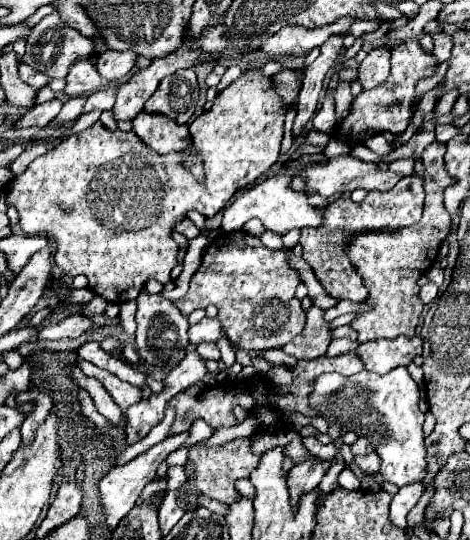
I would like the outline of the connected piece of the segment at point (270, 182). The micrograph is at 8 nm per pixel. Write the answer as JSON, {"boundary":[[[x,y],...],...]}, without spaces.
{"boundary":[[[275,175],[271,179],[265,179],[261,183],[257,183],[255,187],[247,189],[245,193],[241,193],[241,197],[237,197],[233,201],[231,207],[225,209],[223,213],[223,231],[231,233],[231,231],[239,231],[249,219],[257,217],[265,229],[277,233],[277,235],[285,235],[291,229],[303,229],[303,227],[321,227],[323,221],[323,209],[317,209],[313,205],[307,203],[305,193],[301,191],[293,191],[291,189],[291,177],[289,175]]]}

